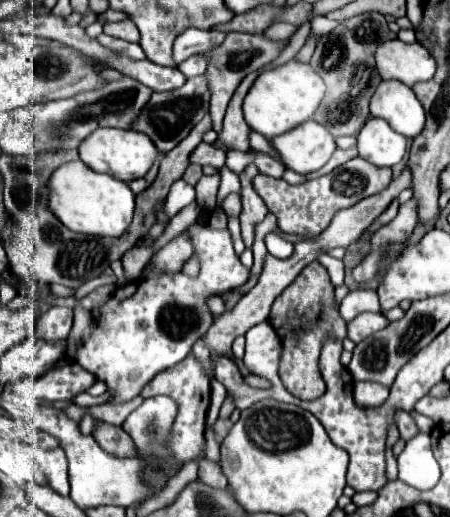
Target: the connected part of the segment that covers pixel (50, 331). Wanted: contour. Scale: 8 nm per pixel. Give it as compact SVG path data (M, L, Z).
M54 306L48 312L40 314L36 320L36 338L44 342L56 342L56 340L66 340L72 328L72 310L70 308L60 308Z

